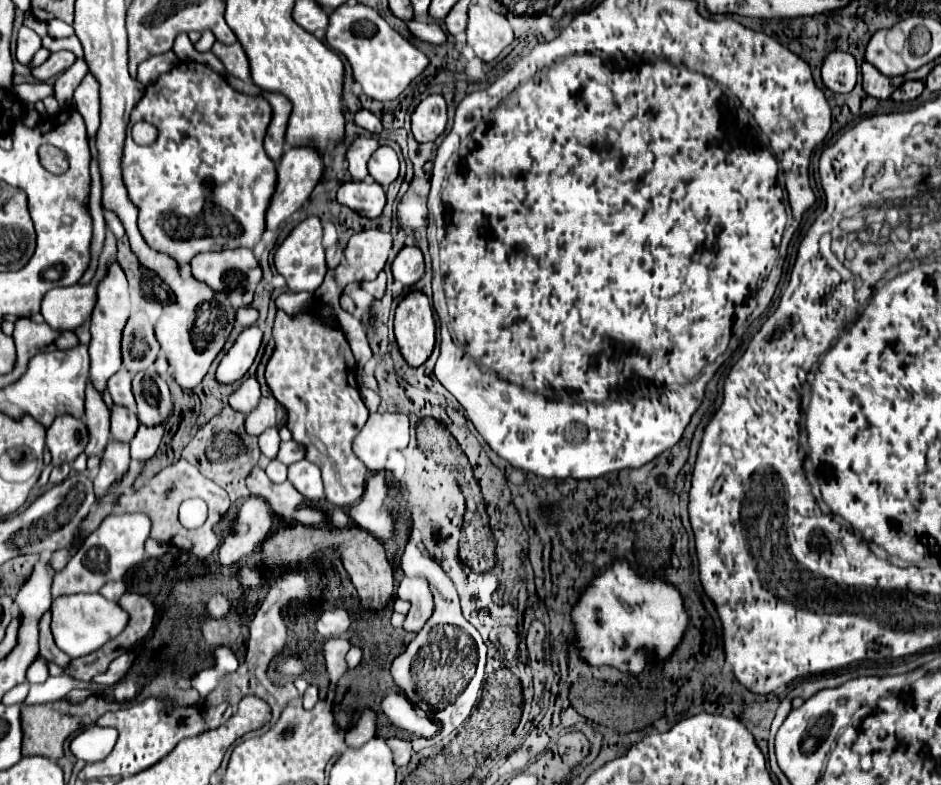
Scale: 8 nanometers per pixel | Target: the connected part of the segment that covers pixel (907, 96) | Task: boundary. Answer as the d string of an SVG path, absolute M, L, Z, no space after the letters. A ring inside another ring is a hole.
M905 81L895 93L893 93L893 101L911 101L917 99L923 93L923 83L921 81Z

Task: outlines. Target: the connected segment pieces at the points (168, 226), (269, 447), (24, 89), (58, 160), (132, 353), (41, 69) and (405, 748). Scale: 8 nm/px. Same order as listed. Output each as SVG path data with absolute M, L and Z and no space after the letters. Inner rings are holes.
M183 61L181 65L175 65L169 73L161 75L153 85L149 85L145 89L145 95L141 97L137 107L133 107L133 111L131 111L125 147L123 147L123 155L121 155L121 173L123 173L123 183L127 189L127 195L135 203L135 207L139 209L137 227L139 227L139 231L149 247L169 255L179 265L187 265L193 259L193 255L199 255L205 251L219 251L225 247L229 247L229 249L233 249L233 247L253 249L261 241L263 233L267 231L265 229L265 211L269 209L269 199L273 197L273 191L277 187L277 165L269 159L269 155L263 149L263 137L265 137L265 129L267 129L269 121L271 121L271 105L263 97L251 97L251 95L243 95L243 93L231 89L223 75L215 73L213 69L209 69L207 65L201 65L197 61ZM137 121L147 121L147 123L155 125L159 131L155 143L151 143L149 147L141 147L131 139L131 127Z
M273 427L259 435L259 449L261 449L261 453L263 453L265 457L269 457L269 459L275 459L275 457L277 457L277 453L279 453L279 443L281 443L279 433L277 433L277 429L273 429Z
M36 82L34 84L23 83L15 85L15 93L17 93L19 99L25 99L25 101L33 101L33 103L37 103L39 99L53 97L54 89L52 84L46 82Z
M41 147L39 149L39 159L41 159L41 165L49 171L49 173L63 173L67 169L67 157L63 151L55 149L55 147Z
M145 311L133 313L123 331L123 367L137 375L137 371L149 369L159 353L159 343L153 333L153 325Z
M65 49L63 51L57 51L57 53L51 53L51 57L43 65L39 65L39 67L33 69L33 75L39 81L49 81L51 77L67 71L73 65L75 59L77 57L71 51L65 51Z
M389 739L389 747L393 749L393 755L395 755L395 765L401 767L401 765L407 765L409 759L411 759L411 743L409 741L403 741L403 739Z

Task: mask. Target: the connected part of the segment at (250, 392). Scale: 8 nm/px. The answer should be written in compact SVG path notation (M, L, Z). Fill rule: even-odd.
M249 377L249 379L245 379L245 381L239 385L239 389L229 397L229 405L231 405L233 409L241 411L241 413L249 413L249 411L253 411L253 409L257 407L259 399L261 399L259 383L257 383L253 377Z

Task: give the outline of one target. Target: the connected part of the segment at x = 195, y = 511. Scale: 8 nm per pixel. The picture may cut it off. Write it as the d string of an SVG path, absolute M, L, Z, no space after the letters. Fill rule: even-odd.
M202 499L186 500L179 508L179 520L183 526L190 529L200 527L207 519L208 507Z

